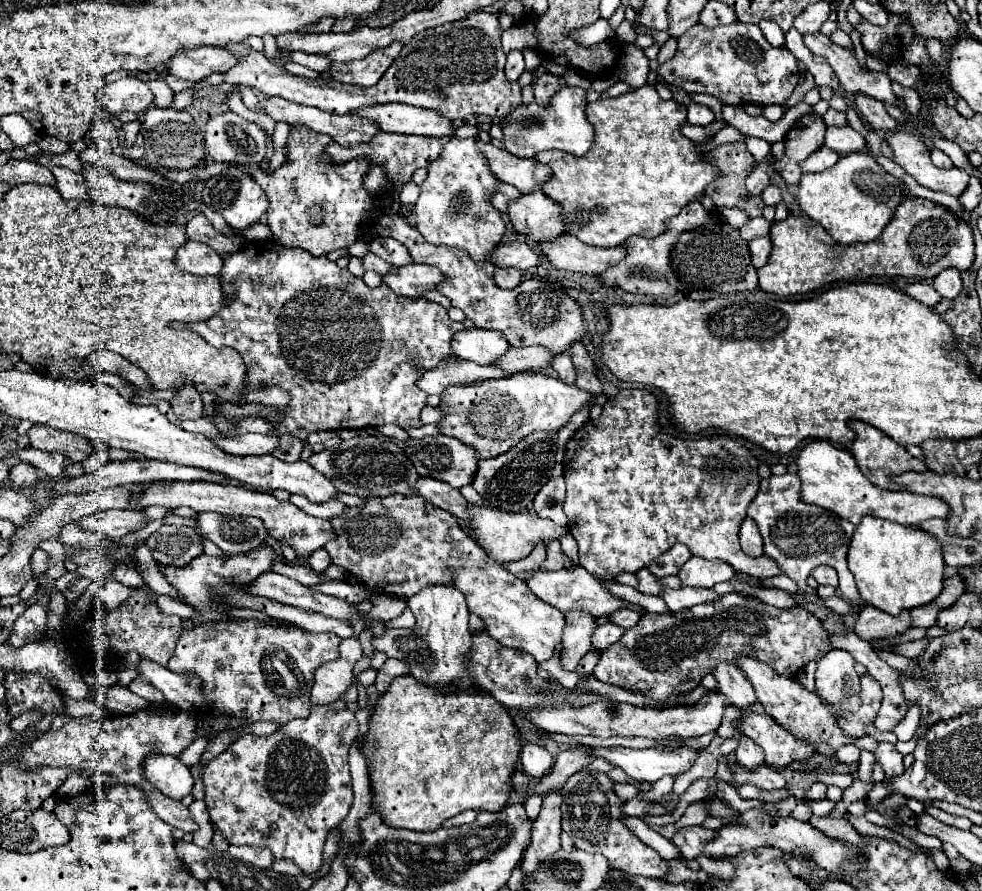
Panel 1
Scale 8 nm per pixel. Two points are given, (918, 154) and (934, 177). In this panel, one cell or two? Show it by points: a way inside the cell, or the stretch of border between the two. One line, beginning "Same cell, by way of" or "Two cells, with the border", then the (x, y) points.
Same cell, by way of (923, 166)

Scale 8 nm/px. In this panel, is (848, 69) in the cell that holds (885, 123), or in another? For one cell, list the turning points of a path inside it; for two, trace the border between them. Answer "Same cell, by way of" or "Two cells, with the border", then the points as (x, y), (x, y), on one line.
Two cells, with the border (851, 97), (853, 97), (856, 93), (865, 93), (870, 94), (871, 96), (874, 95), (875, 98), (878, 99), (878, 101), (883, 102)

